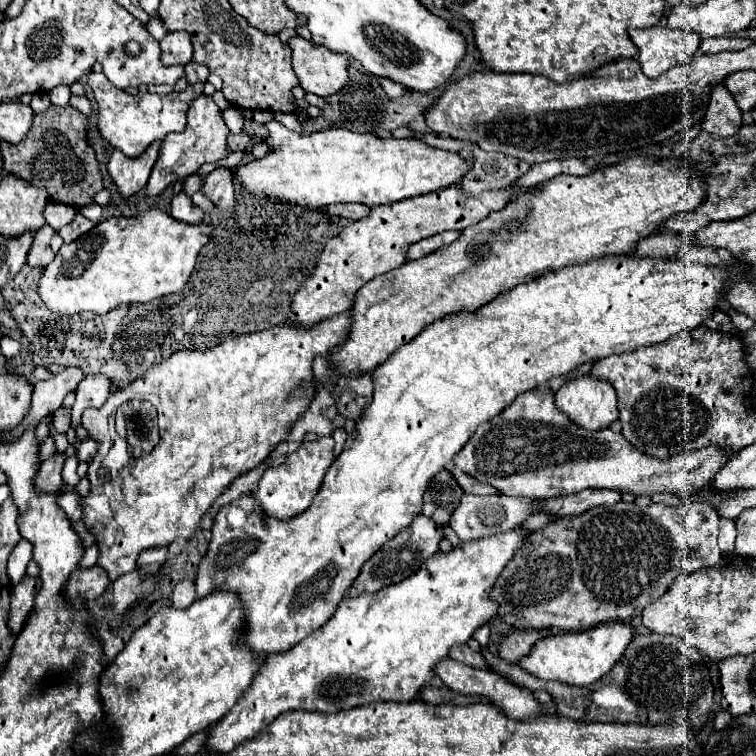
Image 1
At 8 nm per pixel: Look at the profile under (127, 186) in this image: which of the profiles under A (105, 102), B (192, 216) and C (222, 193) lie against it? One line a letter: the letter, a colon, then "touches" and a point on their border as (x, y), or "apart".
A: touches (139, 154)
B: apart
C: apart

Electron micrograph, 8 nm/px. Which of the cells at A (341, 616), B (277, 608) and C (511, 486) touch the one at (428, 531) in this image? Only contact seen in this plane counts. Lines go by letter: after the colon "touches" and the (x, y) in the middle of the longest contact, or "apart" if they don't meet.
A: touches (395, 582)
B: touches (379, 548)
C: apart

